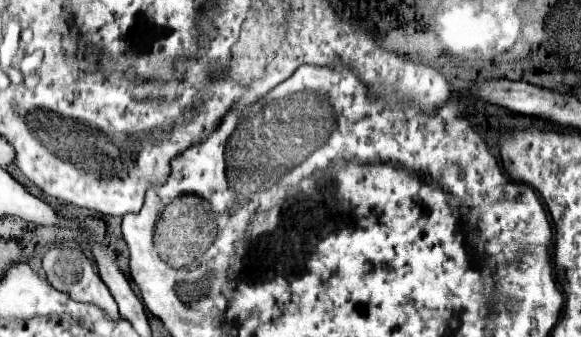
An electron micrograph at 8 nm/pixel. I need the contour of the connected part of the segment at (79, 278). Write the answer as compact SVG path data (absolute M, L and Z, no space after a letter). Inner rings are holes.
M51 248L45 256L43 256L43 270L47 274L47 280L61 292L67 292L73 300L77 302L89 302L99 306L109 318L117 320L119 312L117 312L117 304L113 300L113 296L109 294L107 286L103 284L103 280L97 274L97 268L93 268L93 264L87 260L87 256L81 250L71 250L71 248Z

